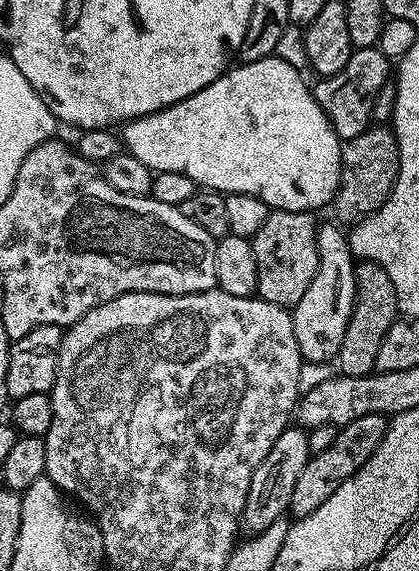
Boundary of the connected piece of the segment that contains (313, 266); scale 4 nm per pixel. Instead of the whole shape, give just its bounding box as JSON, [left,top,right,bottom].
[250,211,319,307]

